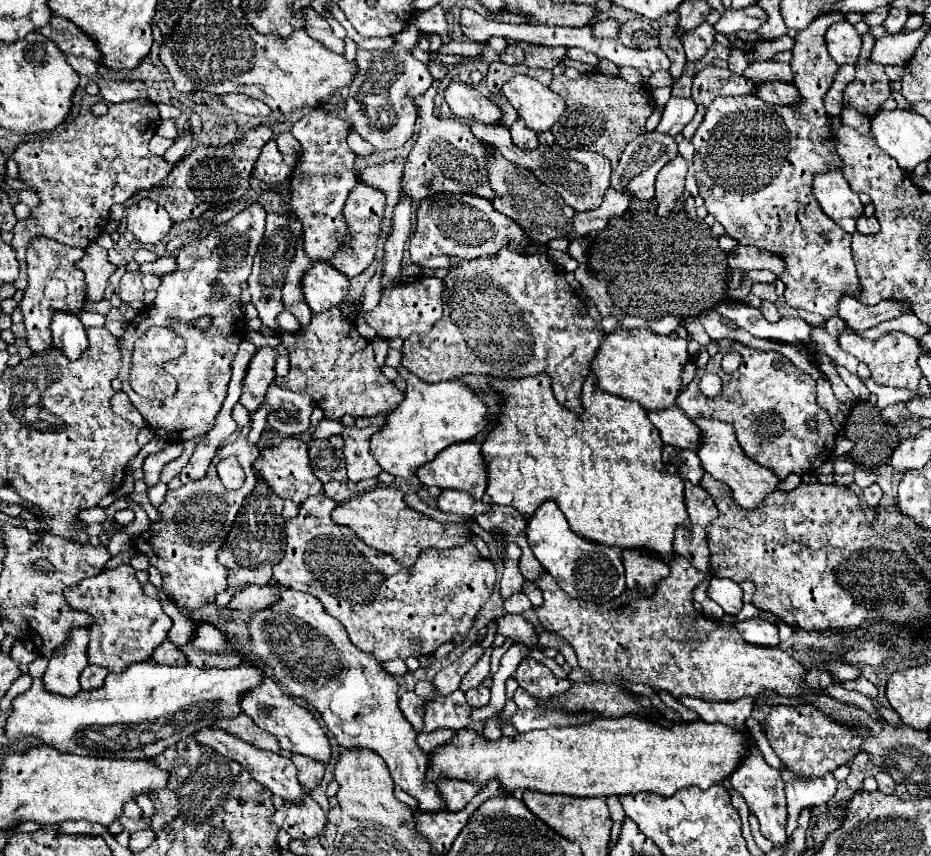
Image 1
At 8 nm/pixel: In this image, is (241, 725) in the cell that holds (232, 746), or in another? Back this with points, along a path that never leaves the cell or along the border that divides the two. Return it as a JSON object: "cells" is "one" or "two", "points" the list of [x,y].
{"cells":"two","points":[[214,726],[214,728],[235,734],[239,739],[251,745],[279,753]]}

